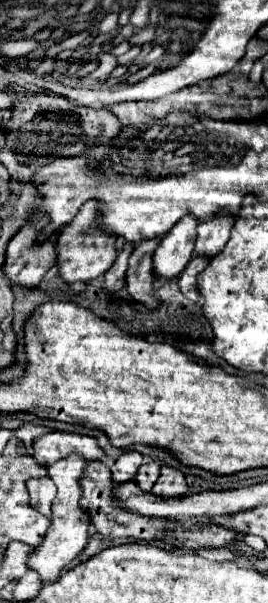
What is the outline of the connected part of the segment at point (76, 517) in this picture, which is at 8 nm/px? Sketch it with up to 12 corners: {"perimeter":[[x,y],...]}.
{"perimeter":[[78,453],[48,467],[58,495],[52,525],[28,565],[42,581],[86,547],[90,511],[82,509]]}

